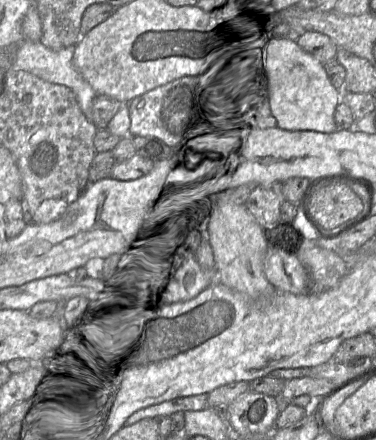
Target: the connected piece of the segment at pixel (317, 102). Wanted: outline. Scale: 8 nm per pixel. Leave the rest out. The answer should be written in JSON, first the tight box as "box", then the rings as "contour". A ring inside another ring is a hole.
{"box":[254,43,342,134],"contour":[[[298,43],[266,47],[254,66],[270,88],[275,119],[283,130],[330,134],[338,129],[334,114],[342,93],[331,84],[325,65],[306,53]]]}

